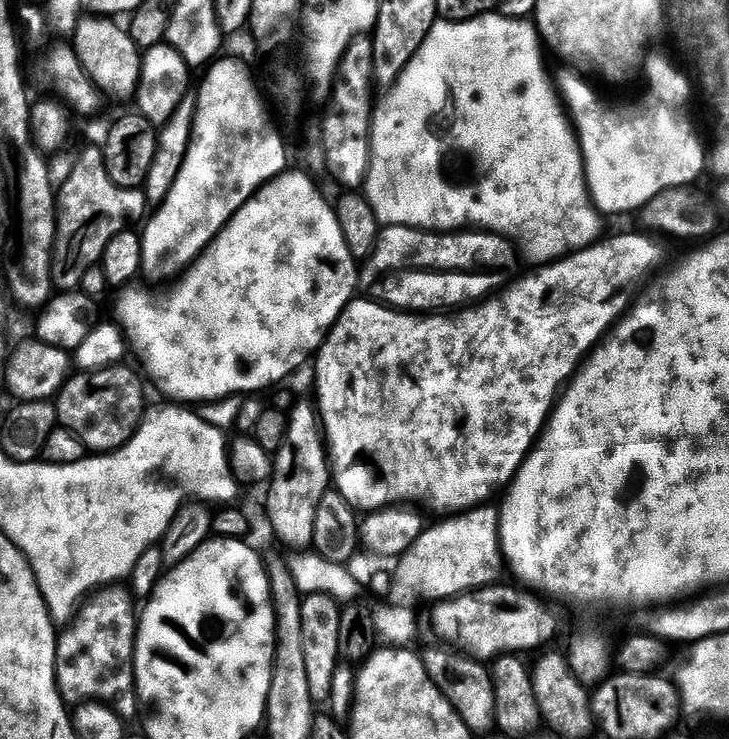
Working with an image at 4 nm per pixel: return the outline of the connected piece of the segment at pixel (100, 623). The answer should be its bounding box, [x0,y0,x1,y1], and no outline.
[56,586,138,718]

